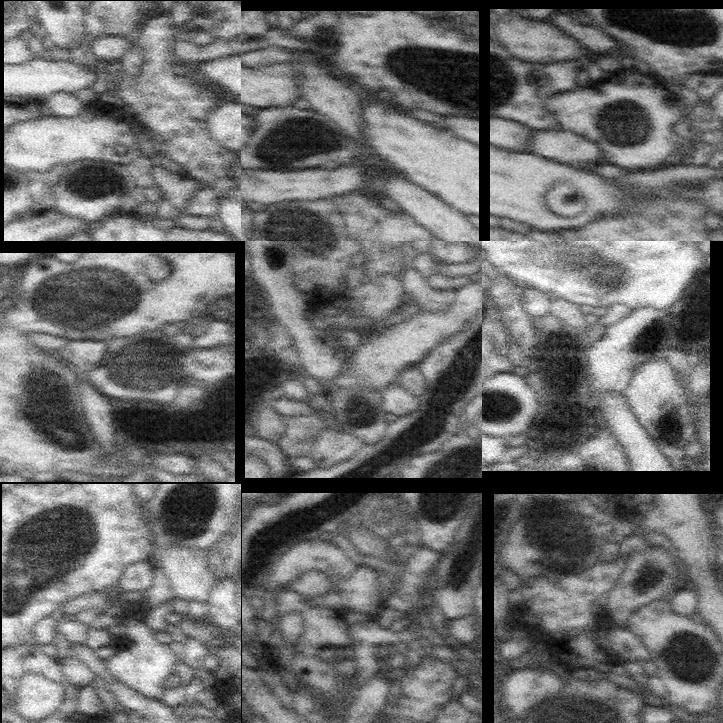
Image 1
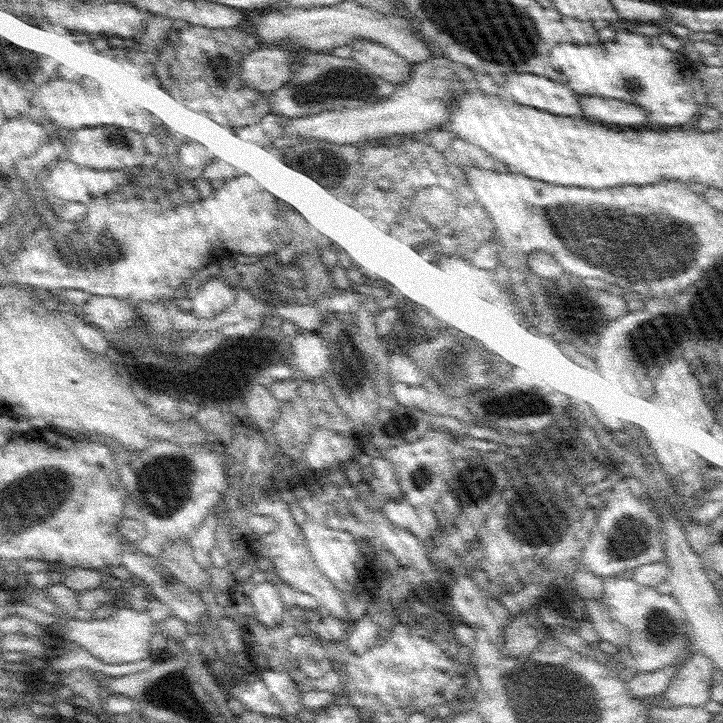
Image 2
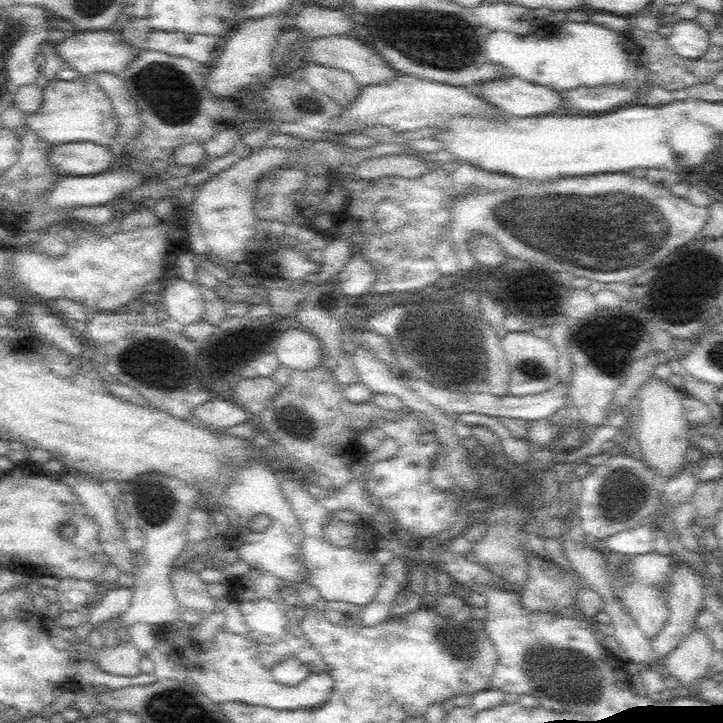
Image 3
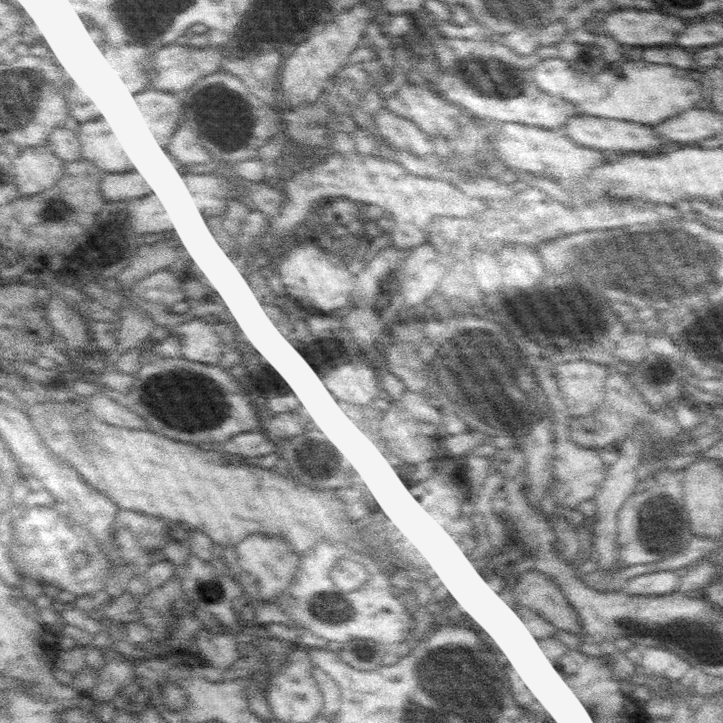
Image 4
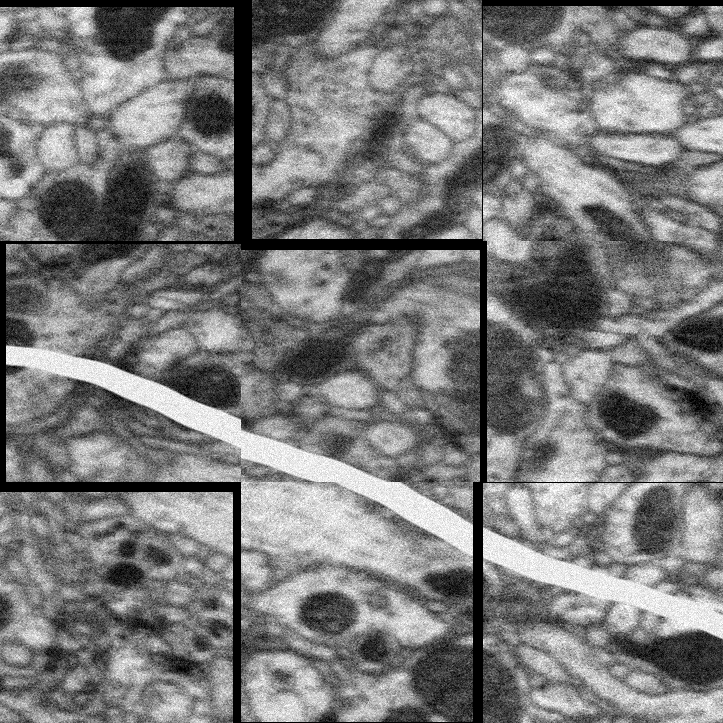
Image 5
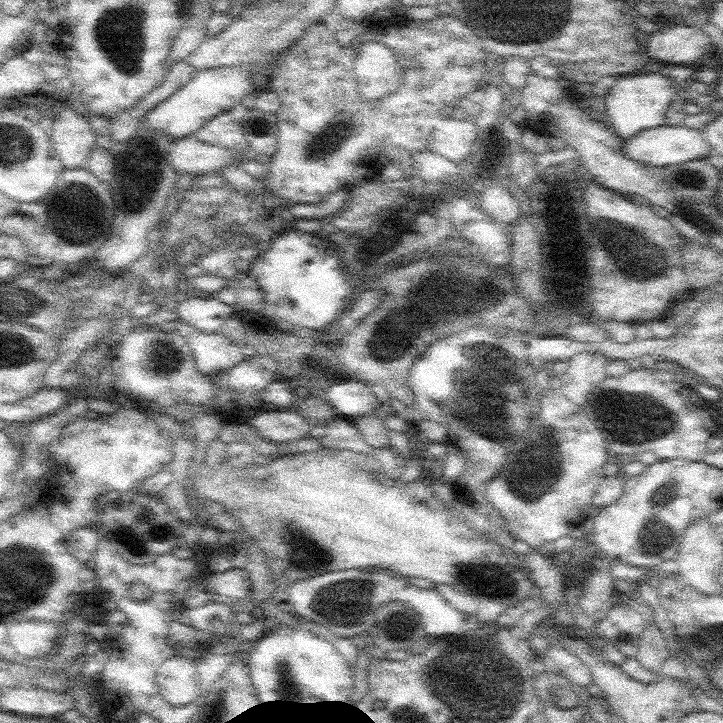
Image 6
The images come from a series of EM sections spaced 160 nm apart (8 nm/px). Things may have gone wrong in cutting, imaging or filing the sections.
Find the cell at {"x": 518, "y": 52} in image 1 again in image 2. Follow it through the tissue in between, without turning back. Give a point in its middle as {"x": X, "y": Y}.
{"x": 585, "y": 0}

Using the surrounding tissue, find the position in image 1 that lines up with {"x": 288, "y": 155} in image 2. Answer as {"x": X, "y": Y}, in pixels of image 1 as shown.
{"x": 271, "y": 215}

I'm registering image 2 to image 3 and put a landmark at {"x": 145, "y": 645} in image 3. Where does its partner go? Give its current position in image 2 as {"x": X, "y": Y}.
{"x": 142, "y": 636}

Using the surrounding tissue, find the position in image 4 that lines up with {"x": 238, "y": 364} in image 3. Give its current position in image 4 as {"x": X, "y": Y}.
{"x": 257, "y": 401}

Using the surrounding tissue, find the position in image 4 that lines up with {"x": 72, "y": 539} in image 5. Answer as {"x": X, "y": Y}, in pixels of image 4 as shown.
{"x": 77, "y": 524}

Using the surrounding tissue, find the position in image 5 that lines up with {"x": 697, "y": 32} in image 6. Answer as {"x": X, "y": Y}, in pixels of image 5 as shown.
{"x": 698, "y": 35}

